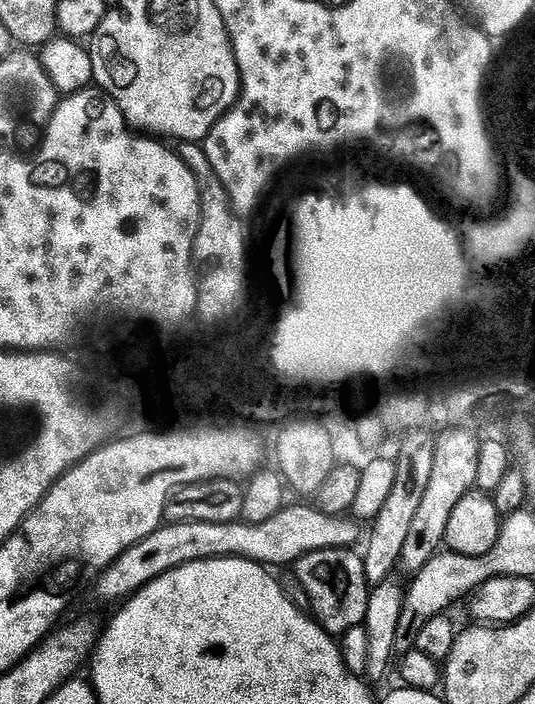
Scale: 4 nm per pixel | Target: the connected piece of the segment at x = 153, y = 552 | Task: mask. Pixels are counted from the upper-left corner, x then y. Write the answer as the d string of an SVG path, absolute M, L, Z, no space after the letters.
M304 504L285 506L274 518L267 522L246 524L236 520L215 524L206 521L188 523L165 523L154 534L142 538L130 550L126 550L99 577L100 592L110 599L119 596L131 597L146 587L151 580L157 580L175 568L199 560L222 560L235 558L252 560L255 564L273 566L272 564L295 565L306 554L331 548L352 548L360 536L361 525L355 519L344 516L322 514L315 506L308 508Z

